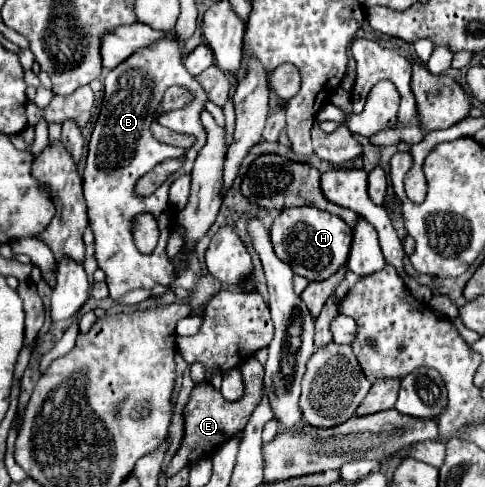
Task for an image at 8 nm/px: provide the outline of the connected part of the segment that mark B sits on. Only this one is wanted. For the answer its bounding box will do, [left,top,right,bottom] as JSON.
[83,34,207,298]

